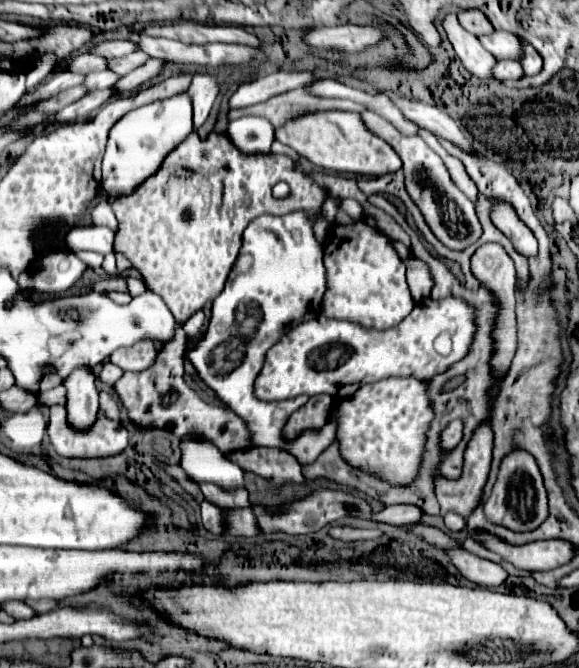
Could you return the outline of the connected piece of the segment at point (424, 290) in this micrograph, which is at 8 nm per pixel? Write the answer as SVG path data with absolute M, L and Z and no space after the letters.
M414 256L406 262L406 278L410 284L410 290L414 294L414 300L420 302L424 298L430 296L430 288L432 288L432 278L430 272L426 270L424 262L418 262Z

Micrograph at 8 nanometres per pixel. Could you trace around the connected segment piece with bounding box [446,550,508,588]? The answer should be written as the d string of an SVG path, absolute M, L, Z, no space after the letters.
M446 550L446 554L450 562L462 572L462 576L480 586L500 586L508 576L508 572L500 564L484 560L468 550Z

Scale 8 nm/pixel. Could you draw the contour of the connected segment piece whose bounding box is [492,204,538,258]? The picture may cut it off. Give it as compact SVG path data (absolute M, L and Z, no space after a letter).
M494 204L492 206L492 220L494 220L496 228L512 242L516 252L520 252L526 258L536 258L538 256L538 242L536 242L534 234L516 216L512 206Z

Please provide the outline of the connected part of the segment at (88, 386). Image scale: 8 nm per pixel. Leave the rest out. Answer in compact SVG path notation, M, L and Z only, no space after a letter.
M90 366L74 368L66 380L66 398L68 398L68 418L78 428L90 426L98 414L98 388L96 388L96 374Z

